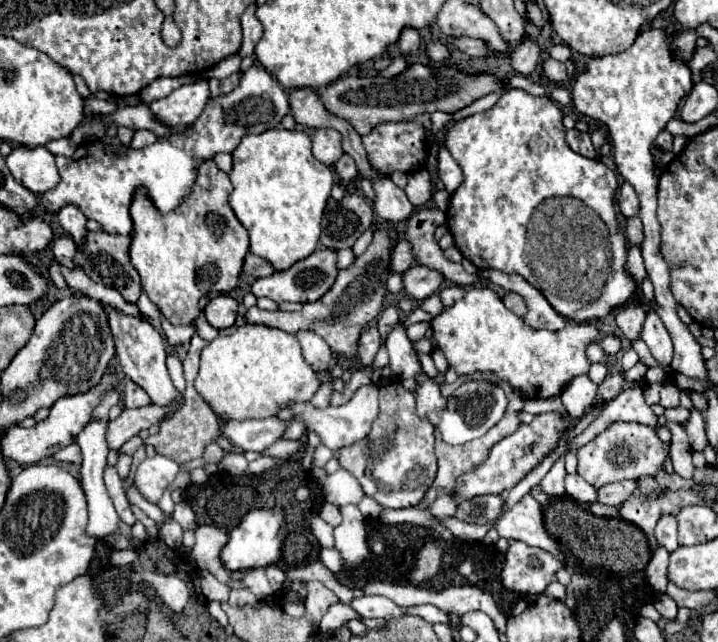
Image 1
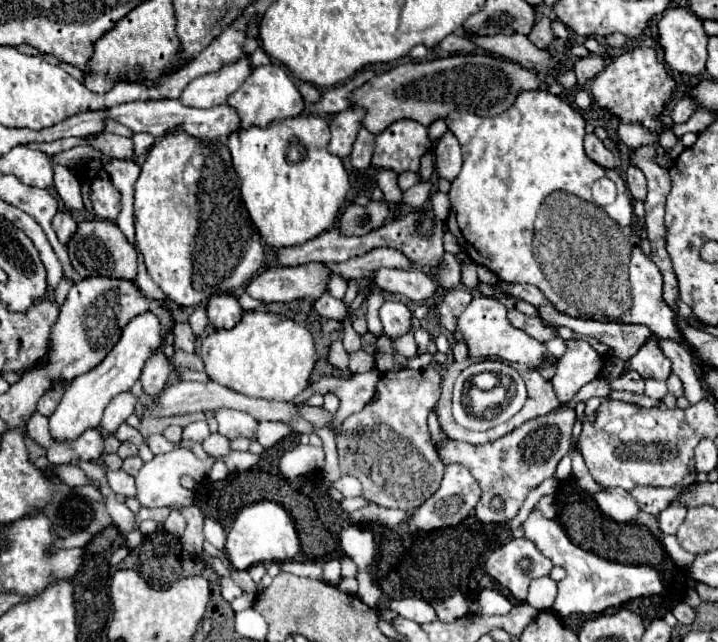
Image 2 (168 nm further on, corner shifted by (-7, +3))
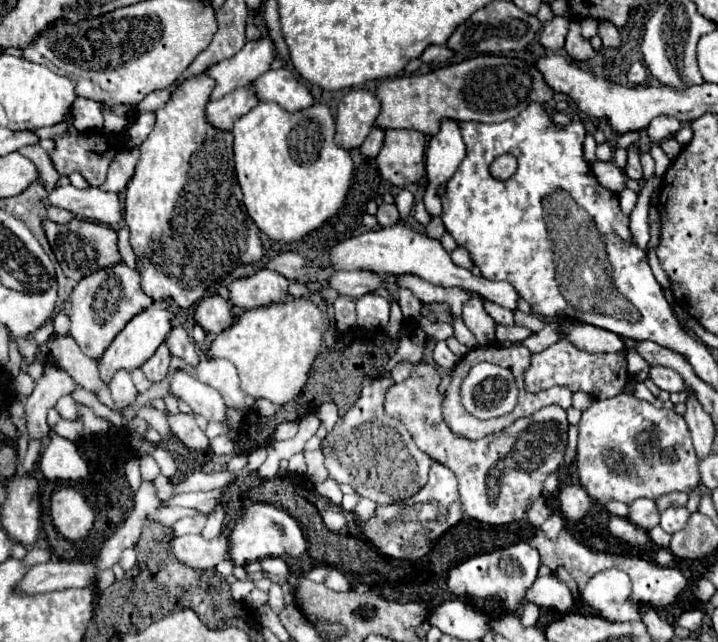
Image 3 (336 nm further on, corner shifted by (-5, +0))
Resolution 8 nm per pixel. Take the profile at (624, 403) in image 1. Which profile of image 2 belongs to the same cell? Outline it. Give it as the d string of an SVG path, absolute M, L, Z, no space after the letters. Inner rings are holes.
M655 338L649 340L625 366L625 372L637 370L645 380L649 378L661 378L667 380L671 374L671 362L669 358L659 350L655 344Z

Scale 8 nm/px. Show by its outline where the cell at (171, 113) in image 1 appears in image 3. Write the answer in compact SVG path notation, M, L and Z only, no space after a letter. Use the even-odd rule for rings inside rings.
M269 37L259 41L247 41L237 55L207 69L209 77L215 79L215 89L209 101L223 99L235 89L249 85L261 73L269 71L273 59L275 59L275 47Z

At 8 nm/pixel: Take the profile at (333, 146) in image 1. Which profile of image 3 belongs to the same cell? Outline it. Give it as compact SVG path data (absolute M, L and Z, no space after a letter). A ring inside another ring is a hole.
M357 89L343 95L335 117L335 143L343 149L357 149L369 135L379 109L379 101L369 91Z

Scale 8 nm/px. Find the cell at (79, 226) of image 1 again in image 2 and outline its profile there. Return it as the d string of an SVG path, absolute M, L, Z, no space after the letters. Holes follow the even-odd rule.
M55 166L53 170L53 186L59 194L59 198L65 202L67 210L83 210L81 190L79 190L79 178L67 168L67 166Z

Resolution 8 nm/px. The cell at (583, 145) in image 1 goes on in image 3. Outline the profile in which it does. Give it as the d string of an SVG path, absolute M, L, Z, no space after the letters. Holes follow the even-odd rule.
M593 161L591 163L595 177L599 179L599 183L607 189L611 189L613 193L619 193L625 189L625 181L621 175L621 169L615 167L613 161Z

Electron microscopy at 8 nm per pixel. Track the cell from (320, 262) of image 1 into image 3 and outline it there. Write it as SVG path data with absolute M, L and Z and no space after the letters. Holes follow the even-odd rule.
M259 269L251 277L231 281L231 303L243 309L257 309L263 305L283 303L289 297L291 283L291 279L283 277L273 269Z

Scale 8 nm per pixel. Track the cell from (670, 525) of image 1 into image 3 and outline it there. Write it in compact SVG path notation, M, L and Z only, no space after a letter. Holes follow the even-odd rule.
M669 507L661 513L661 529L667 533L681 531L687 525L689 511L687 507Z

